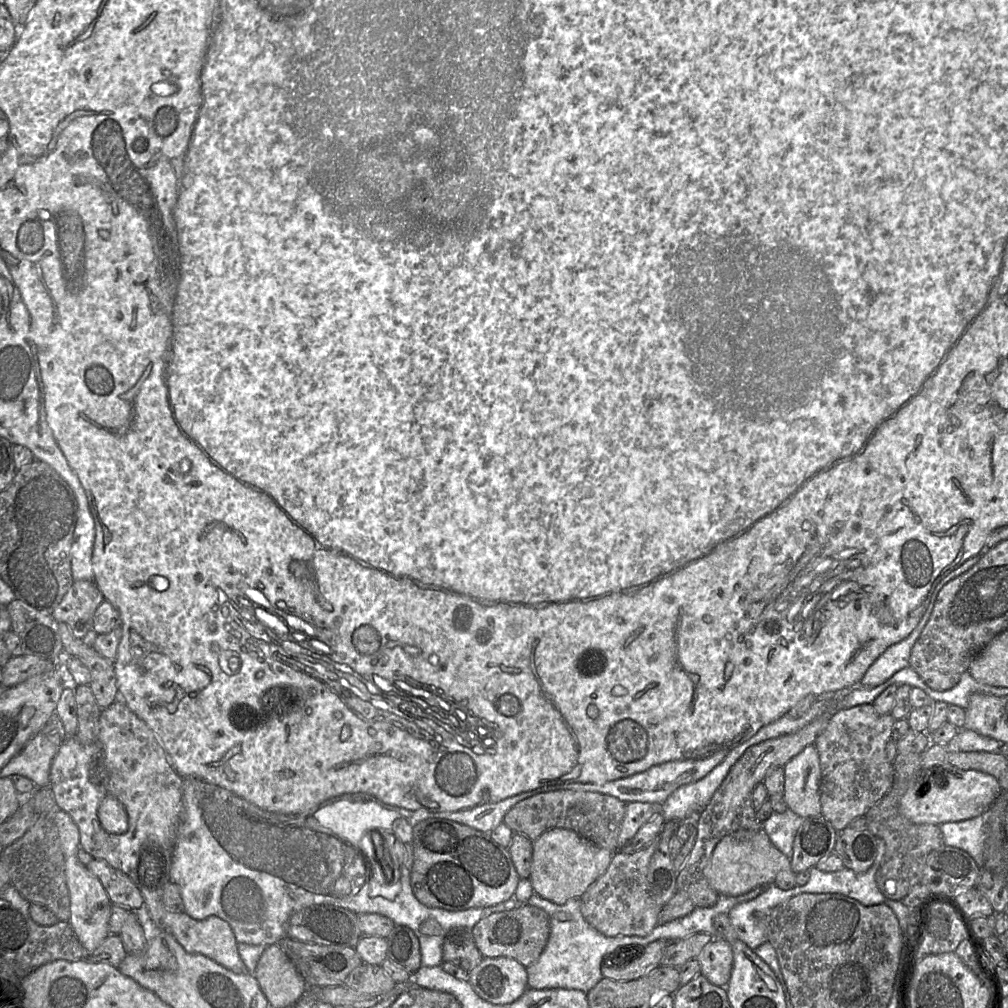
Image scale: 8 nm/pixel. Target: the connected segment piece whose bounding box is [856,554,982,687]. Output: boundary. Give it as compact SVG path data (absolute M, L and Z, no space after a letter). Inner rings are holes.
M982 554L974 556L947 574L934 589L925 613L915 629L903 640L889 646L870 665L856 686L874 687L888 680L897 671L908 667L913 645L928 622L941 589L950 581L971 569Z

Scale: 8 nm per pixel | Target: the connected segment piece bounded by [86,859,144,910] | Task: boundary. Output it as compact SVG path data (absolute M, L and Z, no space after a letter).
M92 860L86 868L96 876L104 887L111 904L137 910L144 903L142 894L130 878L114 869L104 860Z

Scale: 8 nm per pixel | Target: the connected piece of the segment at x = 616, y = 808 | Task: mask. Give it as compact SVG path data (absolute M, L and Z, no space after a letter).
M555 790L539 793L516 803L504 816L503 823L515 833L536 840L552 828L572 830L594 844L615 853L619 850L618 835L625 814L625 805L614 796L597 792Z

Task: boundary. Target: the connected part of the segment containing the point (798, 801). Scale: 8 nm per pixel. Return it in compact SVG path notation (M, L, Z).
M814 744L807 745L784 766L783 798L788 809L802 818L821 814L819 754Z

